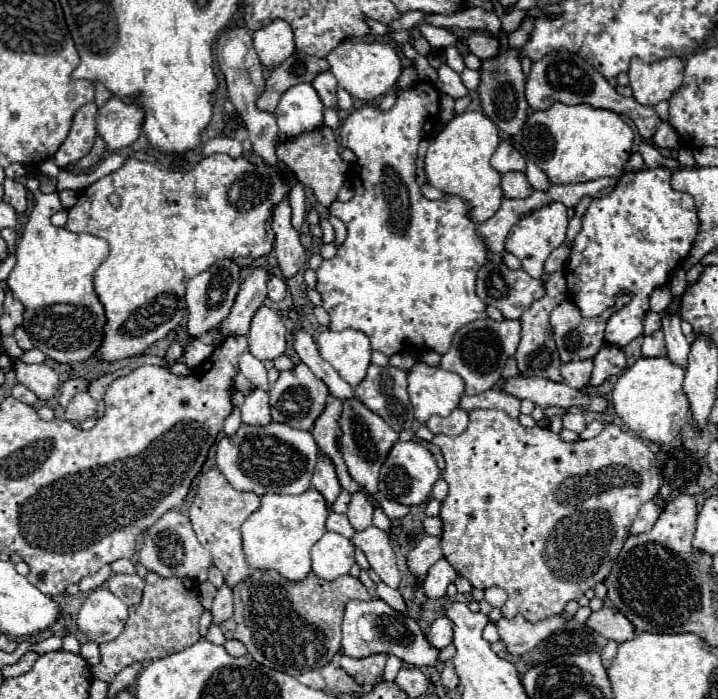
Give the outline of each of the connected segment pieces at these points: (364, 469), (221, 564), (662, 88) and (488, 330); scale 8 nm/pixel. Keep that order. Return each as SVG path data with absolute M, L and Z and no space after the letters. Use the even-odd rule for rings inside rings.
M358 399L344 401L344 411L342 411L342 417L340 417L340 427L342 427L342 433L344 433L342 439L340 439L340 453L342 453L342 457L344 457L344 461L348 465L350 475L370 495L378 493L378 475L380 475L380 469L382 469L390 449L398 441L398 433L392 427L388 427L388 423L380 415L372 413Z
M210 469L200 477L198 493L190 507L190 521L198 541L212 553L214 565L220 569L230 589L234 589L238 583L242 583L250 575L250 567L246 565L246 559L244 559L240 527L258 509L258 505L260 505L260 497L256 493L236 491L226 481L226 477L222 477L218 469Z
M668 57L658 63L644 63L634 59L630 63L630 87L634 91L634 99L640 105L658 105L660 101L668 101L682 85L684 63L678 57Z
M482 319L482 321L472 321L470 325L464 325L452 341L450 351L442 357L440 367L452 373L458 373L464 383L466 383L466 395L476 395L476 393L484 393L492 387L498 385L500 377L502 377L502 369L508 357L512 357L516 353L520 341L520 321L494 321L494 319Z

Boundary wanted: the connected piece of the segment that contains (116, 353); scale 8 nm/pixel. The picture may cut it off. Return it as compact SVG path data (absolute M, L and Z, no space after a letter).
M214 153L206 159L202 159L198 165L194 165L190 171L172 171L172 169L160 169L156 163L150 163L150 161L140 161L136 157L128 157L124 161L124 165L98 179L96 183L88 185L82 195L78 191L78 201L74 207L68 209L68 223L66 223L66 229L72 231L72 233L90 233L90 235L98 235L98 237L104 237L108 243L110 243L110 255L108 255L108 261L104 261L96 271L94 271L94 289L96 289L96 295L100 299L100 303L104 305L104 311L106 311L106 325L104 325L104 339L98 347L98 351L92 355L92 359L96 361L108 361L108 363L114 363L118 359L126 359L126 357L134 357L134 355L140 355L146 347L150 347L152 343L156 343L158 339L166 337L180 321L182 317L186 315L186 301L184 301L184 287L186 287L186 281L192 279L194 275L206 271L214 261L222 259L222 257L228 257L238 261L238 265L246 267L250 265L254 259L262 257L262 255L268 255L270 249L272 249L272 241L274 241L274 233L272 233L272 227L270 227L270 213L272 213L272 207L278 205L286 193L292 189L294 185L294 177L290 177L290 181L284 181L284 175L282 175L282 163L278 167L258 167L250 161L246 161L244 157L240 159L232 159L228 155L222 155L222 153Z

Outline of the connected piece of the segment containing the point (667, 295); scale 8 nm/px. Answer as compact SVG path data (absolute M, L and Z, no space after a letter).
M664 285L662 289L656 289L650 297L650 311L656 311L656 313L662 313L670 303L672 303L672 291Z

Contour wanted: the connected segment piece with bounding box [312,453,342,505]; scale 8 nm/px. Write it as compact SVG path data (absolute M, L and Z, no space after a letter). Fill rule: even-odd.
M322 453L318 457L318 465L316 465L316 471L312 475L312 487L326 499L328 505L332 505L342 491L338 479L336 479L336 471L334 471L332 461Z

